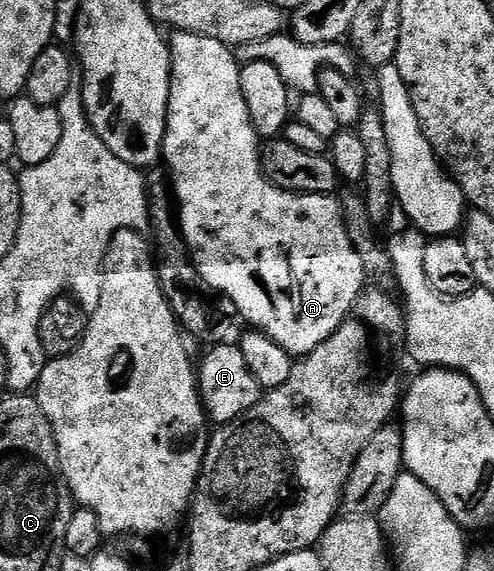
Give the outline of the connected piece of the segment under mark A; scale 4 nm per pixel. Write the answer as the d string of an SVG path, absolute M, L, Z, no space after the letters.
M176 31L173 36L172 84L162 159L172 180L188 252L202 281L230 297L249 328L261 331L288 355L309 355L344 324L366 287L361 258L347 235L341 204L332 195L306 195L271 183L260 164L262 139L250 121L246 97L242 97L241 64L236 62L233 48L189 31Z

